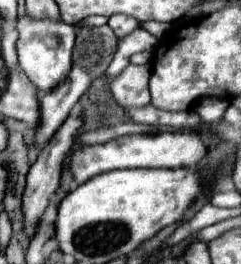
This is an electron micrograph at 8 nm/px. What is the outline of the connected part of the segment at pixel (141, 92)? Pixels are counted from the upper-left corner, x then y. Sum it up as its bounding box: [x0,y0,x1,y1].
[110,65,150,109]

